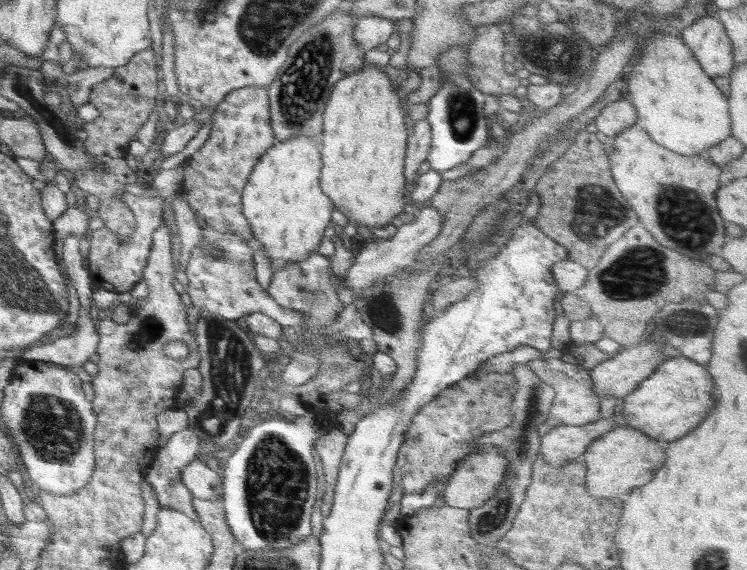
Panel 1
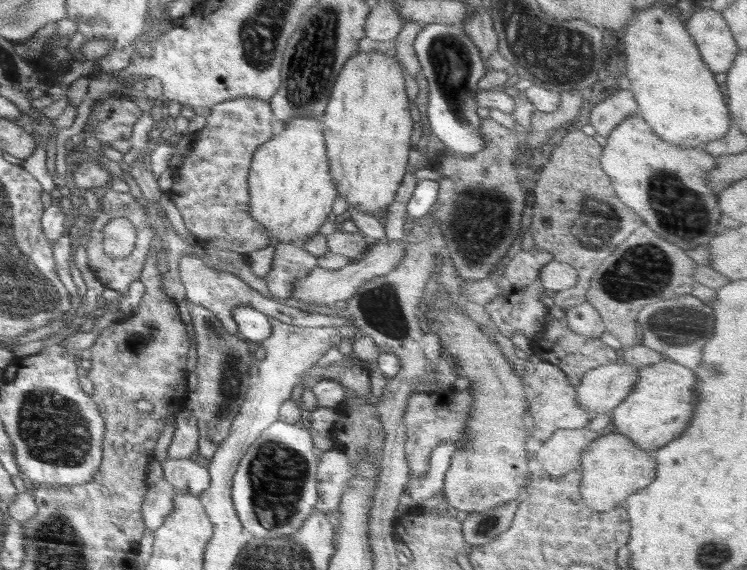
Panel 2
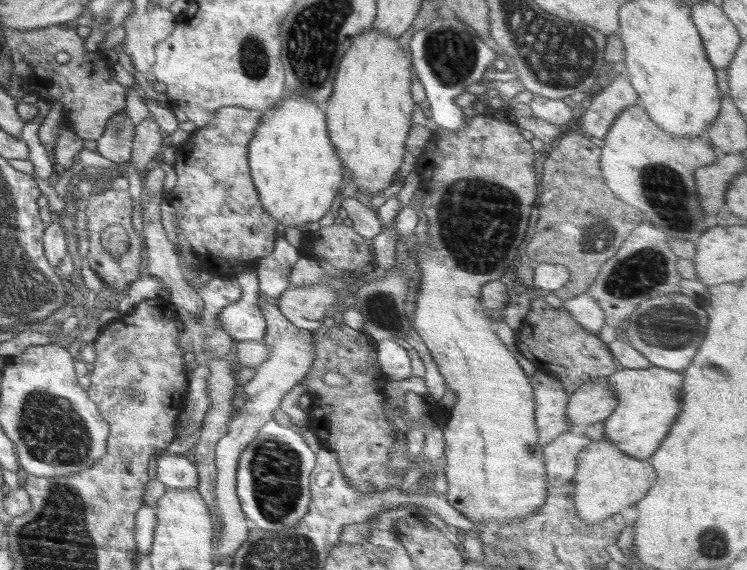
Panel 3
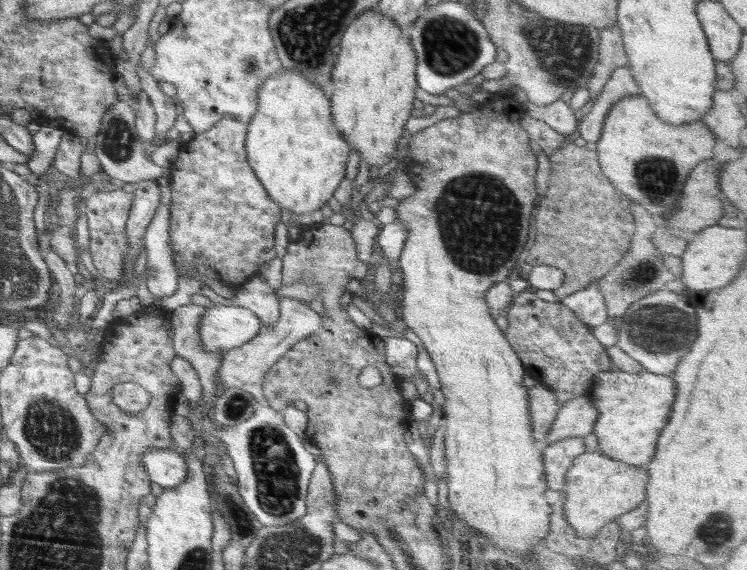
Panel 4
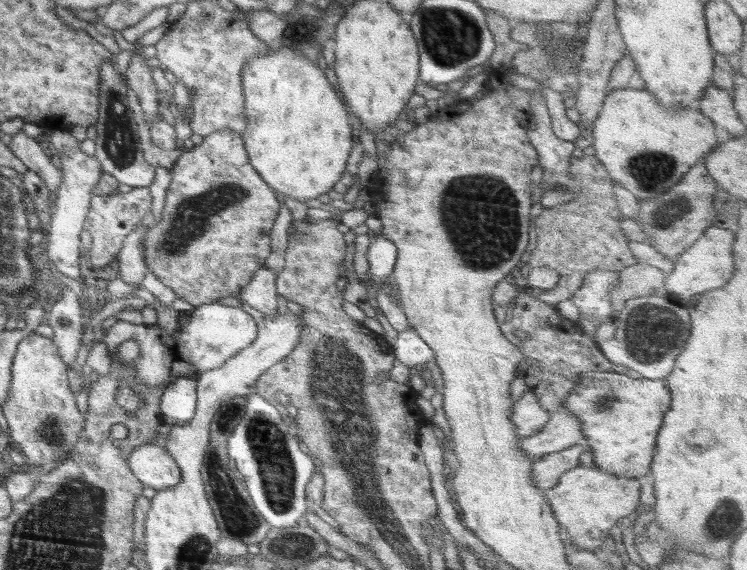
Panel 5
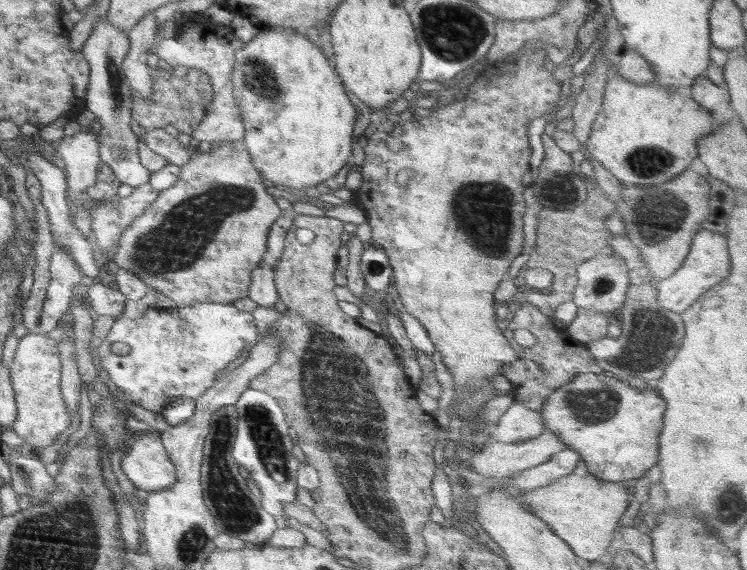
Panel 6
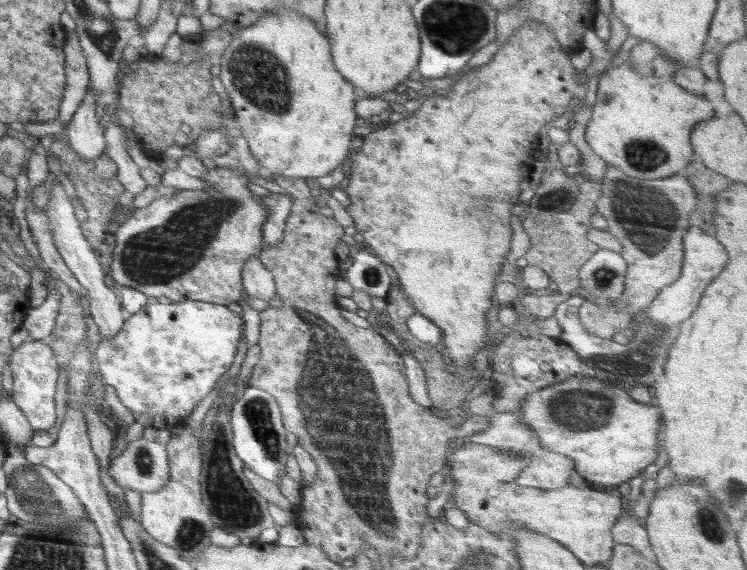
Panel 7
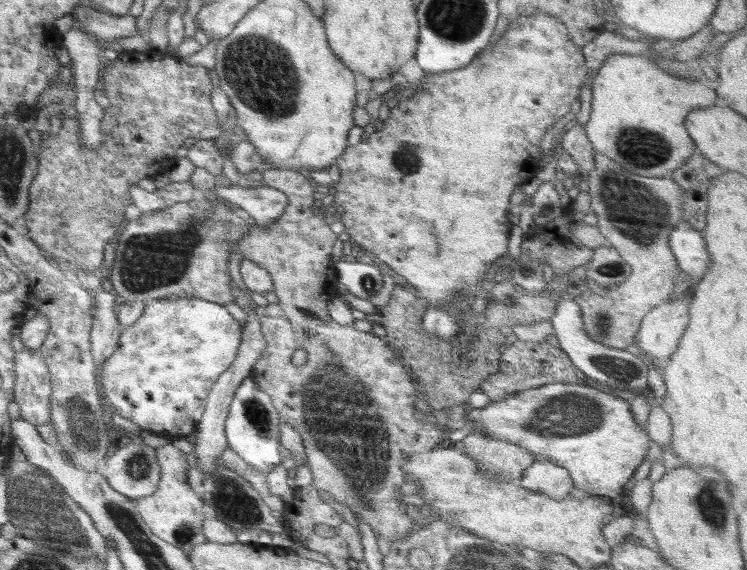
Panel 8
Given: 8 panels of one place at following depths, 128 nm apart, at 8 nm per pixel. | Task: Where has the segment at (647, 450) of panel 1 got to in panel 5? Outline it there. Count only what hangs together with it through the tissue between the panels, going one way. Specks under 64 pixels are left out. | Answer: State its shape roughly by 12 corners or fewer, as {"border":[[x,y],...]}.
{"border":[[579,464],[544,494],[569,539],[597,552],[644,480]]}

